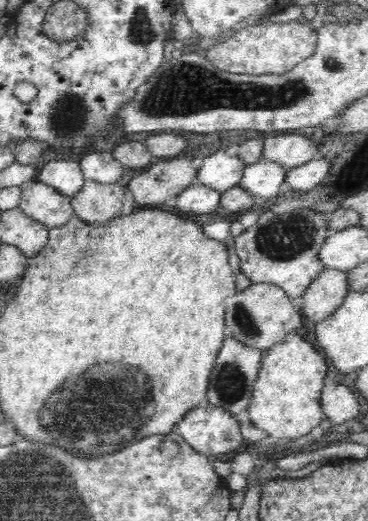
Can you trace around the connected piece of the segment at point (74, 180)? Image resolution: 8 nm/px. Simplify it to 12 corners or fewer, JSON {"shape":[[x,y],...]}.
{"shape":[[46,161],[39,182],[72,197],[85,181],[79,163]]}

